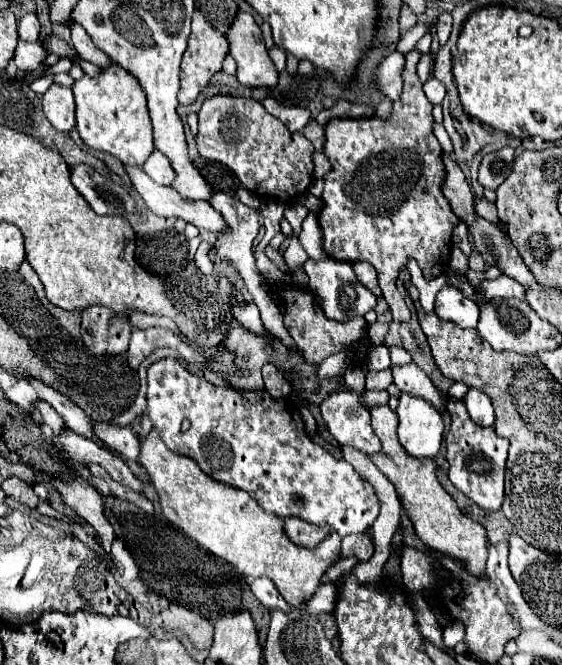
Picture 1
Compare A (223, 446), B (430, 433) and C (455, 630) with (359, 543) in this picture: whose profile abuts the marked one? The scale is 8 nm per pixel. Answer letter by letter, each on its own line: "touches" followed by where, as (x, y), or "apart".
A: touches (352, 533)
B: apart
C: apart

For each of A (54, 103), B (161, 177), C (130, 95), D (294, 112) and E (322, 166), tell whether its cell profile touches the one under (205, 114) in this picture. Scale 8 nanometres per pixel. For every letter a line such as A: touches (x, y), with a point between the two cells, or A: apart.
A: apart
B: apart
C: apart
D: touches (279, 119)
E: touches (313, 163)

